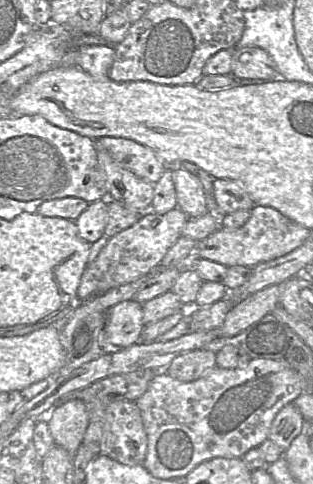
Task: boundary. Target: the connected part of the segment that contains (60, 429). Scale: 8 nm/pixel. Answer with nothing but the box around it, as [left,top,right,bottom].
[47,400,90,456]

